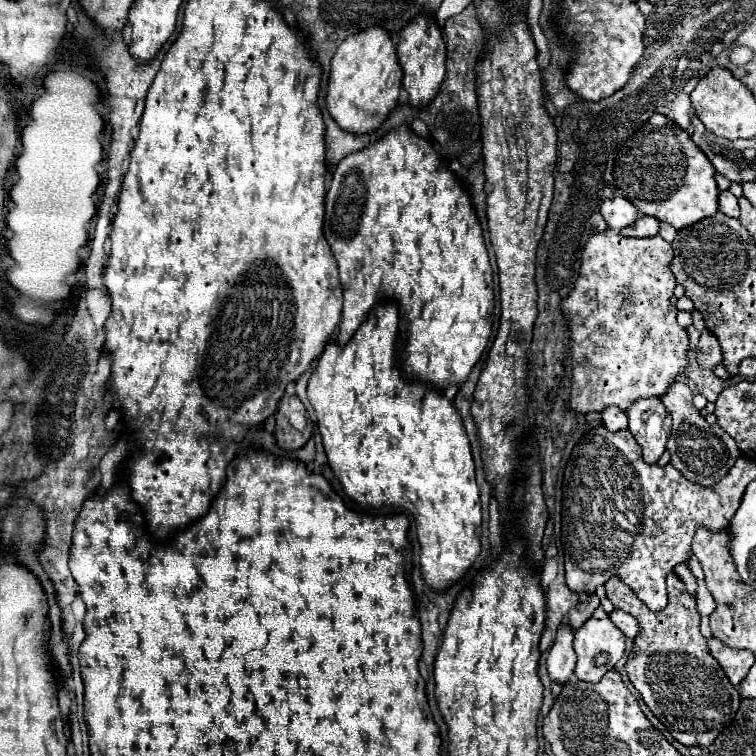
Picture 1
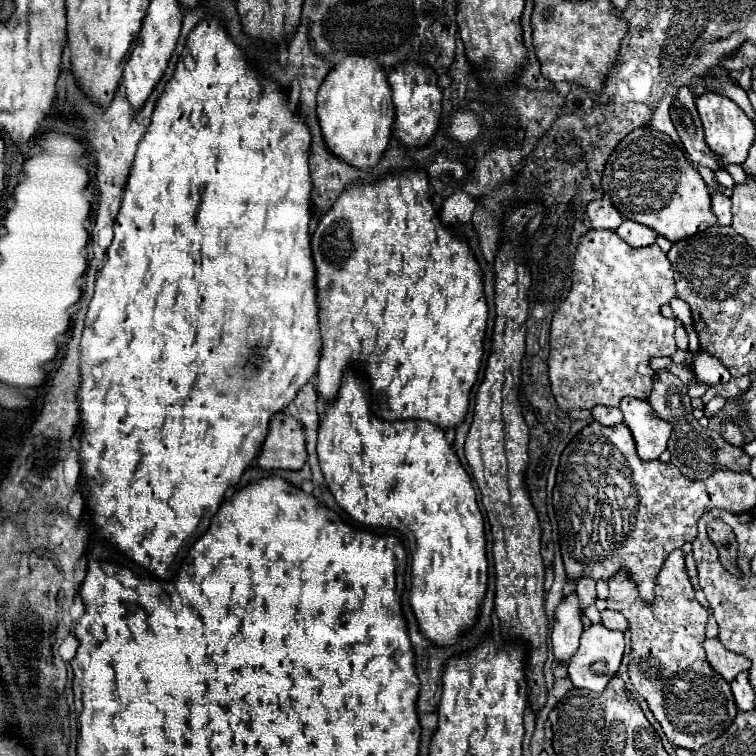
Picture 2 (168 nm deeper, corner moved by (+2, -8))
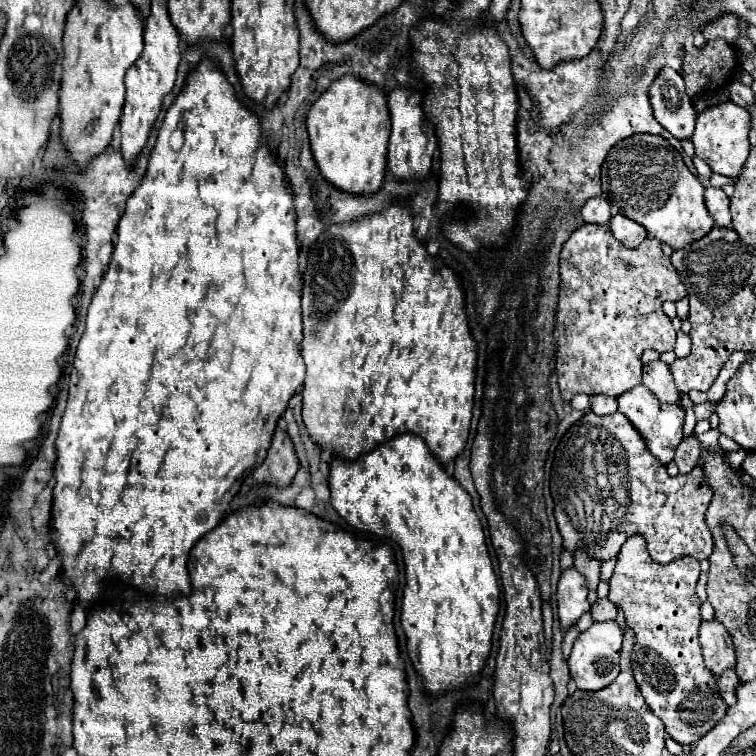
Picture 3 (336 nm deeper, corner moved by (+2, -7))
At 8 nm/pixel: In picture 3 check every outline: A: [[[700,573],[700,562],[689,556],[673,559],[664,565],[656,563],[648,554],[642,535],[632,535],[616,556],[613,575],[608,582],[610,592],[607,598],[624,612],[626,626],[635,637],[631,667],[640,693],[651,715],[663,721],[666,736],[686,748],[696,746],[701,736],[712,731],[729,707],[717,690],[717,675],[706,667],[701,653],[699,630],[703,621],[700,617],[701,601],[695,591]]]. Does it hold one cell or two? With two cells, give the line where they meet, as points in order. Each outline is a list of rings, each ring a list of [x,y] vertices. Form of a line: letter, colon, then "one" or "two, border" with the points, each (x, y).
A: one

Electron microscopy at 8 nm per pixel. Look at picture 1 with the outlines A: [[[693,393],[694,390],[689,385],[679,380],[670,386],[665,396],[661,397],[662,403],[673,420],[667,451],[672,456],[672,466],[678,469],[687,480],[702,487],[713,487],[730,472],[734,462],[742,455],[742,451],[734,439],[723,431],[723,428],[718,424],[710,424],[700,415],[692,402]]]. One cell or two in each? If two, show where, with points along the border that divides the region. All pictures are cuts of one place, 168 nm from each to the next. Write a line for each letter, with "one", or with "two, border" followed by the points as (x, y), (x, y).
A: one

